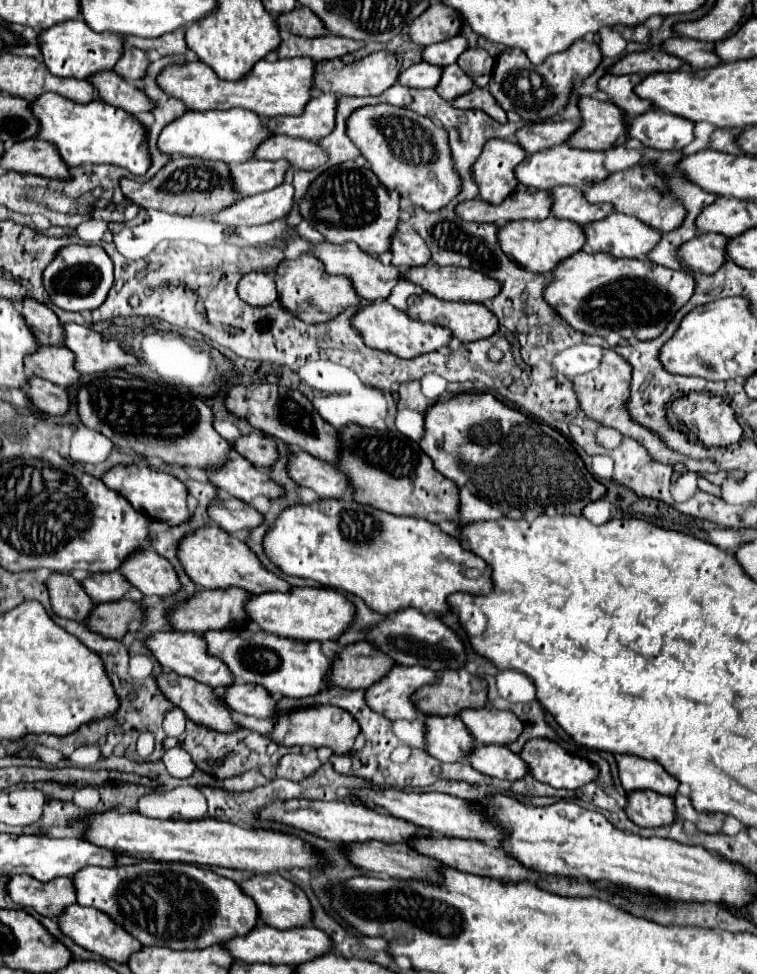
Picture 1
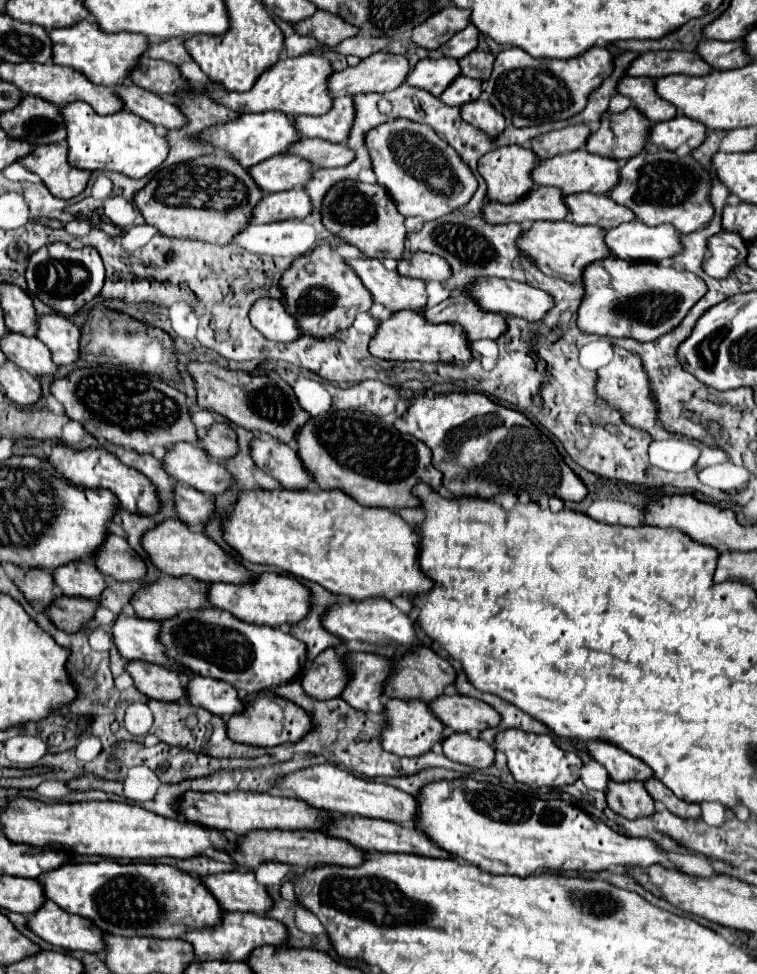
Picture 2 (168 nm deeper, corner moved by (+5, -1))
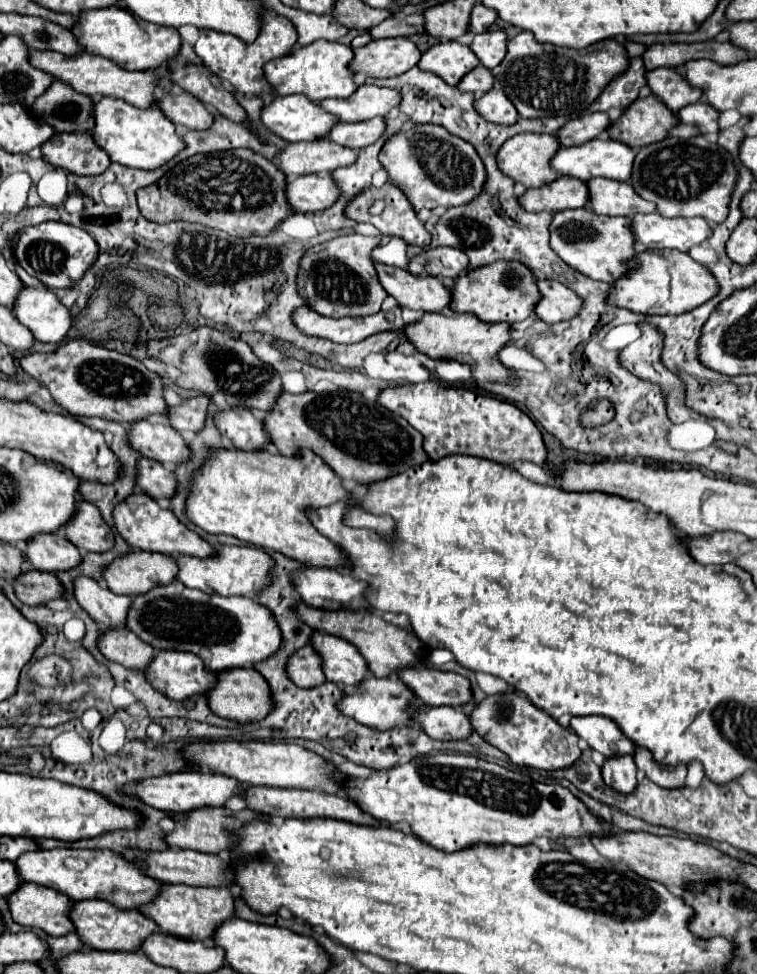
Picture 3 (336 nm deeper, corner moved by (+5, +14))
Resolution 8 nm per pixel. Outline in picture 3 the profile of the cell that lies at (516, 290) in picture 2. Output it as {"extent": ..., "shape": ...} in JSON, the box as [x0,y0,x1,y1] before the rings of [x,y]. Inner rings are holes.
{"extent":[535,279,581,323],"shape":[[[537,279],[537,287],[541,293],[539,305],[535,305],[535,315],[547,323],[557,323],[575,317],[581,309],[581,299],[561,285],[559,281],[551,279]]]}

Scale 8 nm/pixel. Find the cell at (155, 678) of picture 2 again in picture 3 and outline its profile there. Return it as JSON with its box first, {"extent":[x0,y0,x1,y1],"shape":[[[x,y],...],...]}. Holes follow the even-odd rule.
{"extent":[99,629,155,671],"shape":[[[103,629],[103,635],[99,639],[101,653],[127,669],[145,671],[153,657],[155,649],[147,645],[145,641],[139,641],[139,637],[129,629]]]}

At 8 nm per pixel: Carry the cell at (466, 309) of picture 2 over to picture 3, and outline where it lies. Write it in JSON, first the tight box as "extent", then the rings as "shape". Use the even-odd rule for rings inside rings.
{"extent":[449,261,539,323],"shape":[[[497,261],[485,267],[479,267],[475,271],[455,277],[455,285],[451,291],[451,303],[449,309],[453,313],[473,313],[481,321],[487,323],[517,323],[527,319],[535,303],[539,301],[539,289],[535,285],[535,275],[517,261]]]}

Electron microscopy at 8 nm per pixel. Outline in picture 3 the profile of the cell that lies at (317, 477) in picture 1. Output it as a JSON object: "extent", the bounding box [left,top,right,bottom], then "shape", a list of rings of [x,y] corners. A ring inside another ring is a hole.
{"extent":[215,409,271,451],"shape":[[[225,409],[215,415],[215,423],[225,441],[229,441],[237,449],[259,451],[271,443],[265,421],[257,419],[251,411],[237,413],[233,409]]]}

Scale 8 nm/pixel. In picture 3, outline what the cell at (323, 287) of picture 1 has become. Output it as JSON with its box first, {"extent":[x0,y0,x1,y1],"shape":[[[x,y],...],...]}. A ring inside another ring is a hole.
{"extent":[299,235,387,317],"shape":[[[339,235],[307,249],[299,261],[299,295],[303,295],[305,287],[311,283],[311,297],[307,295],[307,305],[325,317],[363,317],[377,313],[387,297],[387,291],[381,287],[373,269],[371,249],[375,245],[379,245],[379,237]]]}

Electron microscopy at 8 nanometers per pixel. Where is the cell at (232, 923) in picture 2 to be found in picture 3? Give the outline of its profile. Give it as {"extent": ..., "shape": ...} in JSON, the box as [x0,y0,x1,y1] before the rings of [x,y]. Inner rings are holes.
{"extent":[139,885,235,943],"shape":[[[163,885],[159,897],[147,909],[139,909],[151,917],[161,933],[169,933],[183,939],[195,939],[211,943],[219,925],[235,917],[235,899],[229,887],[189,887],[189,885]]]}

